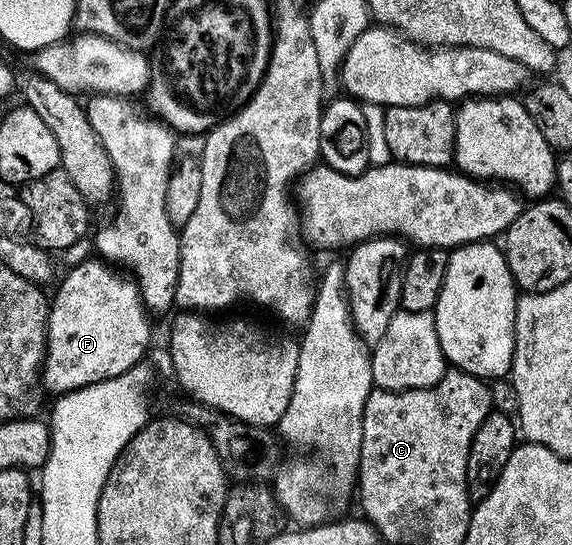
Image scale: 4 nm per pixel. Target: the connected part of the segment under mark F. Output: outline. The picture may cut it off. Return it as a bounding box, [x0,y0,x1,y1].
[40,258,151,394]

